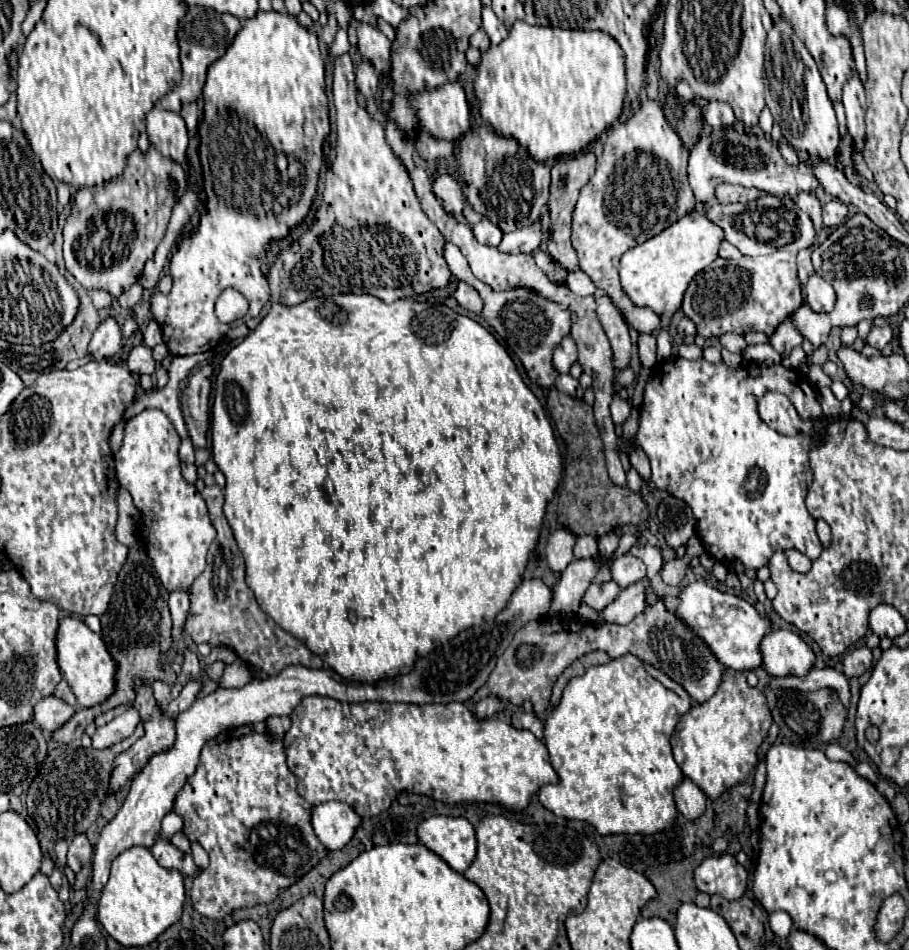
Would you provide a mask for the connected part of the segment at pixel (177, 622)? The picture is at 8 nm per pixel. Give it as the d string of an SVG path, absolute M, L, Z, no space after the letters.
M180 589L180 591L172 591L170 593L170 613L172 613L172 637L178 639L184 633L184 621L188 617L188 603L190 603L190 593Z

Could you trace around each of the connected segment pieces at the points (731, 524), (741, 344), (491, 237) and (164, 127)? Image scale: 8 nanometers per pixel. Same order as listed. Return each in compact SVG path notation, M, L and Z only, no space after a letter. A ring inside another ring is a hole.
M672 359L672 361L666 361L666 363L660 363L654 367L654 375L652 379L648 381L646 389L644 389L644 401L642 401L642 409L640 409L640 427L638 427L638 433L636 433L636 439L634 443L640 445L644 449L644 453L648 455L650 459L650 467L652 467L652 481L656 483L656 487L660 491L668 491L670 495L678 497L678 499L684 499L690 507L692 507L692 513L696 517L696 523L698 523L698 537L702 539L702 545L704 549L716 559L716 561L740 561L746 569L760 569L764 565L768 565L770 557L776 553L776 551L784 551L784 549L798 549L800 553L808 555L810 559L816 559L820 553L822 553L822 545L818 541L818 535L816 535L816 527L814 527L814 519L812 515L808 513L806 505L804 505L804 499L806 499L806 493L808 493L808 487L812 483L812 467L810 467L810 459L808 459L808 451L810 447L818 441L820 437L820 431L824 429L824 423L828 423L826 415L822 413L822 407L820 407L820 401L816 397L816 391L808 385L808 381L804 379L802 373L796 375L796 371L792 369L786 369L784 365L776 365L776 367L764 367L764 371L750 371L750 369L728 369L724 363L716 363L716 365L710 365L706 363L704 359L698 359L698 361L688 361L688 359ZM766 391L778 391L782 395L786 395L792 405L798 409L798 415L802 419L812 419L814 423L814 435L794 435L794 437L784 437L780 435L778 431L766 427L766 423L760 419L758 415L758 399L766 393Z
M720 335L718 337L720 345L732 353L742 353L742 349L746 347L746 341L742 335Z
M486 217L480 219L476 225L472 225L472 233L474 233L476 241L482 245L494 245L496 247L502 239L502 231L496 225L492 225Z
M154 105L152 111L146 115L146 129L150 143L168 159L182 163L186 159L188 147L188 133L184 119L178 113L164 111L162 107Z

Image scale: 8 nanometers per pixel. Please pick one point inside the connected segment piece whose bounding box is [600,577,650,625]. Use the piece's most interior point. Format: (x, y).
(632, 601)

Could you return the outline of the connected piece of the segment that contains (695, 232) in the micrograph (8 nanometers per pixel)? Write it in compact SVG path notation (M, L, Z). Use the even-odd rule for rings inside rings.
M690 211L680 221L666 227L660 235L654 235L646 243L632 247L620 259L620 281L628 297L640 305L654 309L660 317L674 315L682 305L682 295L692 277L708 267L716 257L724 231L702 211Z

